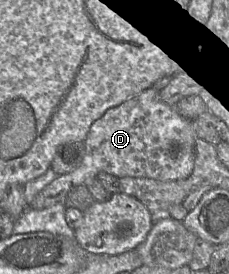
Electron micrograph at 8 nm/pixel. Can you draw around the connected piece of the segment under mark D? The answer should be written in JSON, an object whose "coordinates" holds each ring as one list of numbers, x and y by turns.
{"coordinates":[[151,87,109,109,91,126,80,165,71,173,57,176,34,197,29,208,41,210,65,202,72,188,97,178,100,172,118,178,141,177,159,181,189,177,194,168,195,143,199,137,193,120,180,115,175,106,162,101,159,91]]}

